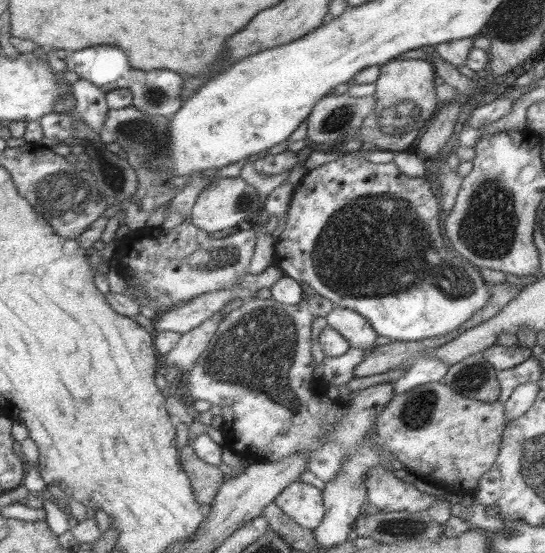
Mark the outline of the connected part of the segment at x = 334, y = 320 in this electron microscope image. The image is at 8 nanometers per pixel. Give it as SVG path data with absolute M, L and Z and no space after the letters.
M334 306L325 319L327 326L336 330L348 343L349 348L370 352L377 346L377 335L372 326L353 310Z

